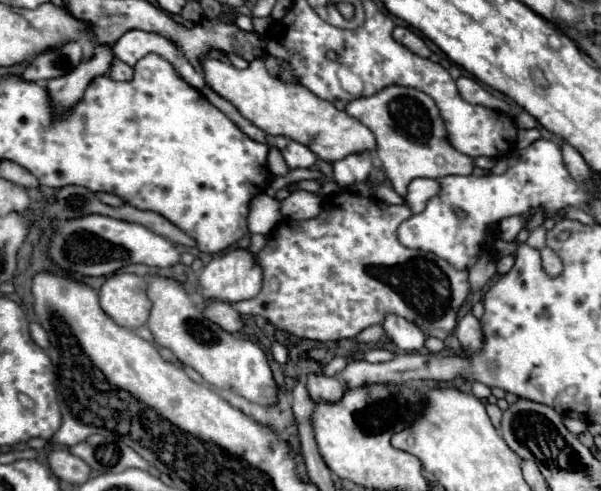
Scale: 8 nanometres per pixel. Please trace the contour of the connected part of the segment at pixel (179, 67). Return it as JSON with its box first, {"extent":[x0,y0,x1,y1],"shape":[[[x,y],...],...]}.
{"extent":[112,30,204,90],"shape":[[[128,30],[114,46],[112,52],[118,60],[126,62],[128,66],[134,66],[140,58],[144,58],[146,54],[158,54],[164,60],[168,60],[176,74],[186,80],[190,86],[194,86],[196,90],[204,88],[204,78],[200,72],[194,70],[194,66],[190,62],[186,62],[184,54],[178,50],[178,46],[174,46],[168,38],[154,34],[154,32],[144,32],[144,30]]]}

